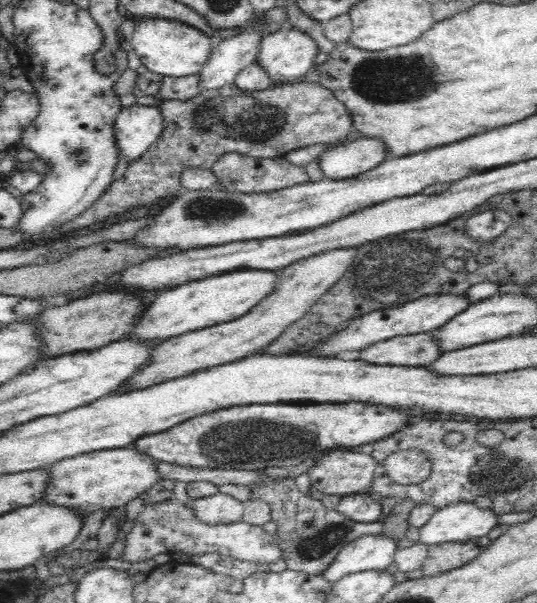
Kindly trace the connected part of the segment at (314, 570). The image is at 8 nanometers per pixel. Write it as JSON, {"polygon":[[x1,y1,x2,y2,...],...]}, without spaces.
{"polygon":[[293,478,271,479,261,485,249,487,249,499,265,500,271,508,271,520,277,525,273,533,275,542,281,548,281,559,288,569,301,571,310,575,322,575,333,562,335,555,347,543,364,535,377,535,383,531,382,523,361,523,353,521,336,509,327,508,321,500,302,493]]}

